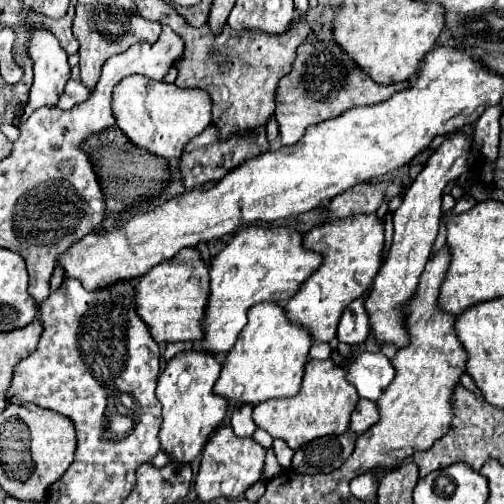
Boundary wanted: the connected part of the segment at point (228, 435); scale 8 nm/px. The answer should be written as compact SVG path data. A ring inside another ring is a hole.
M229 425L219 427L203 449L201 467L195 477L195 491L199 501L211 503L213 499L219 497L241 497L253 483L261 479L263 463L265 463L265 449L255 439L237 437Z

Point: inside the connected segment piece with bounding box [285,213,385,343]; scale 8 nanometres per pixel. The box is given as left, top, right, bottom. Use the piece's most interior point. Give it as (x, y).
(352, 247)

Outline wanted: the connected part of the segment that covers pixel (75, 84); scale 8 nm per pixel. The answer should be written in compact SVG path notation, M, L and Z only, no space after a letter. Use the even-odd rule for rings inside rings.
M71 79L71 81L65 85L65 91L63 91L63 95L59 97L57 107L59 107L59 109L71 109L73 105L79 105L81 101L87 101L87 99L89 99L89 93L91 93L91 91L89 91L83 83Z

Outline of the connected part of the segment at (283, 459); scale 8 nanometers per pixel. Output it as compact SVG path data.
M275 439L275 441L273 441L273 451L275 451L275 455L277 455L279 465L285 467L285 469L289 469L289 467L291 467L291 457L293 457L295 451L293 451L289 445L285 445L285 441L281 441L281 439Z

